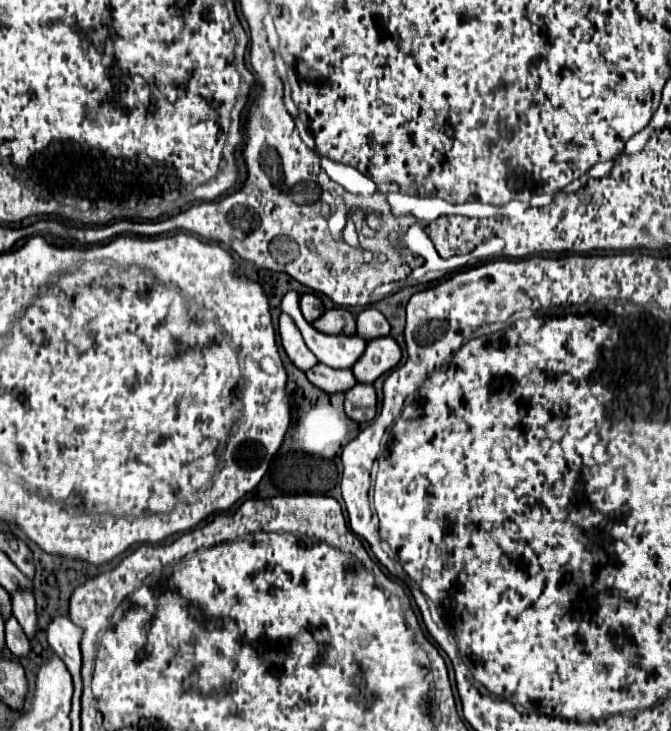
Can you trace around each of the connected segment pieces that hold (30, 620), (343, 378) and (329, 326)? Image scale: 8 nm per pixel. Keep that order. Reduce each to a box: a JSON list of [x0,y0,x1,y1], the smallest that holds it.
[[12,590,38,640],[308,364,356,394],[314,308,356,336]]

